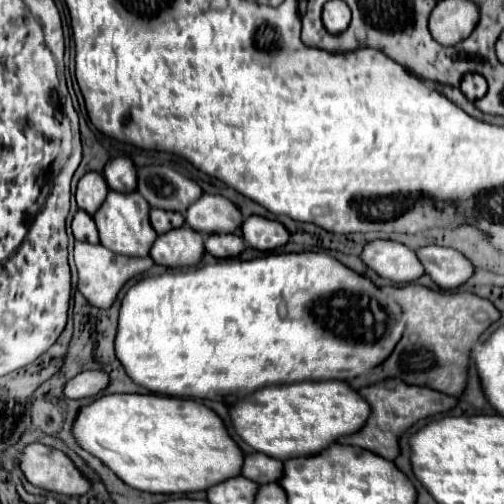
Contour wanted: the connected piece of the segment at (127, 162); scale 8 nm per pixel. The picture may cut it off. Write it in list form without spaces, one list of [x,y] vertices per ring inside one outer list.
[[[118,156],[104,166],[104,178],[108,186],[116,192],[134,192],[136,190],[136,168],[130,158]]]

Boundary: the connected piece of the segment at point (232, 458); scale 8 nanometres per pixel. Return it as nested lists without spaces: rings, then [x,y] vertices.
[[[104,394],[82,406],[72,424],[76,444],[110,468],[124,484],[152,494],[198,492],[240,474],[242,452],[228,436],[224,422],[204,404],[158,394]]]

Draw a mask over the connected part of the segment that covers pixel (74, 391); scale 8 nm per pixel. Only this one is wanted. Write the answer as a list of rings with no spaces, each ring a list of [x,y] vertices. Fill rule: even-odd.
[[[86,370],[86,372],[80,372],[74,378],[70,378],[64,384],[62,394],[66,398],[88,398],[88,396],[94,396],[96,392],[104,390],[106,386],[108,386],[108,376],[104,372]]]

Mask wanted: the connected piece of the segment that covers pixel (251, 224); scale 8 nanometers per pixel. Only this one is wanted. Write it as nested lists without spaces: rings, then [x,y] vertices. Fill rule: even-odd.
[[[248,216],[242,222],[242,238],[248,246],[256,250],[274,250],[288,242],[288,230],[274,220],[266,220],[262,216]]]

